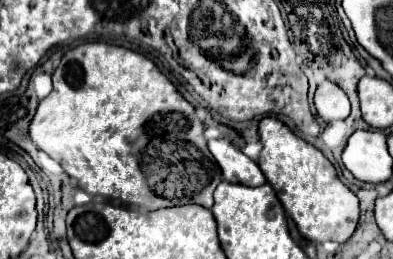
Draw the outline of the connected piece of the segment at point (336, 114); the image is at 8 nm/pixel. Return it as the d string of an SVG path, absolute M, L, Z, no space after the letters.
M324 80L314 94L314 106L318 110L318 116L326 122L330 120L342 120L350 114L350 100L346 92L336 86L330 80Z

